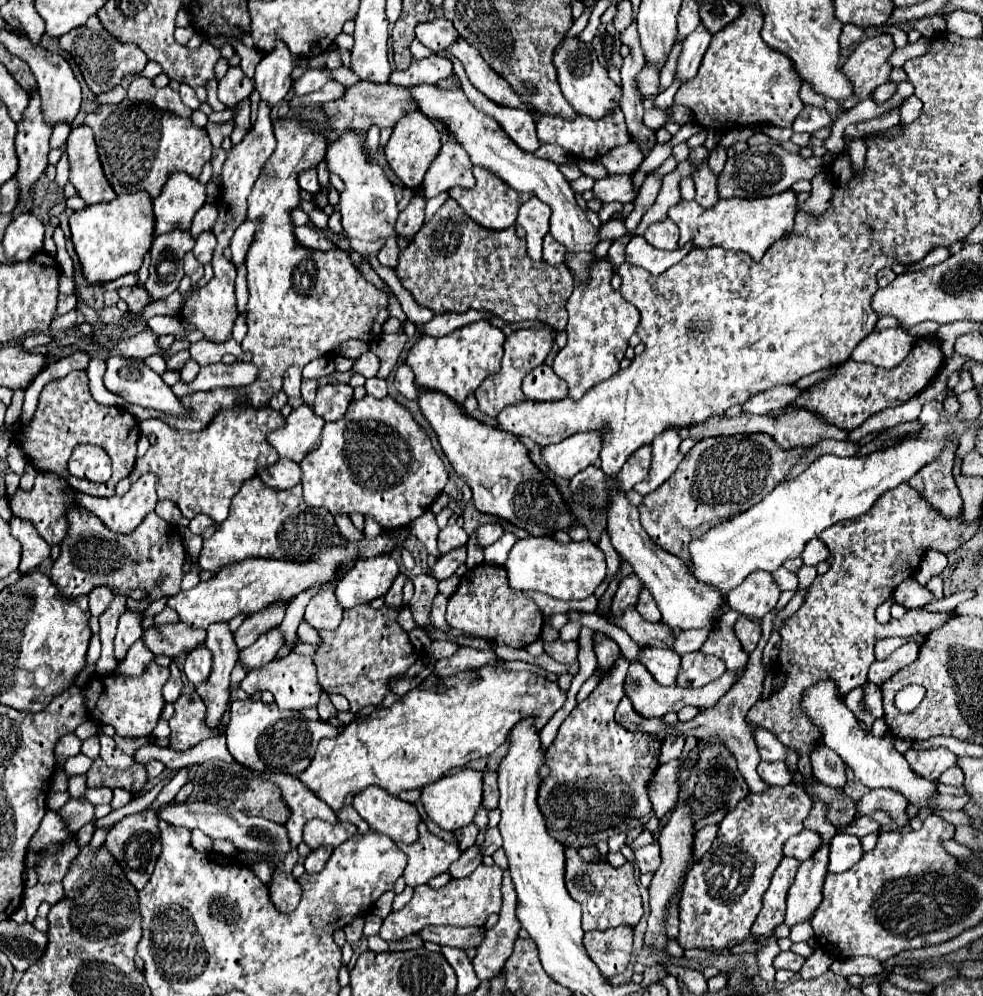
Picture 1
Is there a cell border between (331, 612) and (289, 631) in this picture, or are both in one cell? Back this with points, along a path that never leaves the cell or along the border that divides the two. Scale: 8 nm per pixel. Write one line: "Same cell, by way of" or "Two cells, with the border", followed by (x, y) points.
Two cells, with the border (303, 620), (305, 608), (306, 605), (309, 603), (309, 600), (317, 592), (320, 592), (322, 589), (325, 588)

